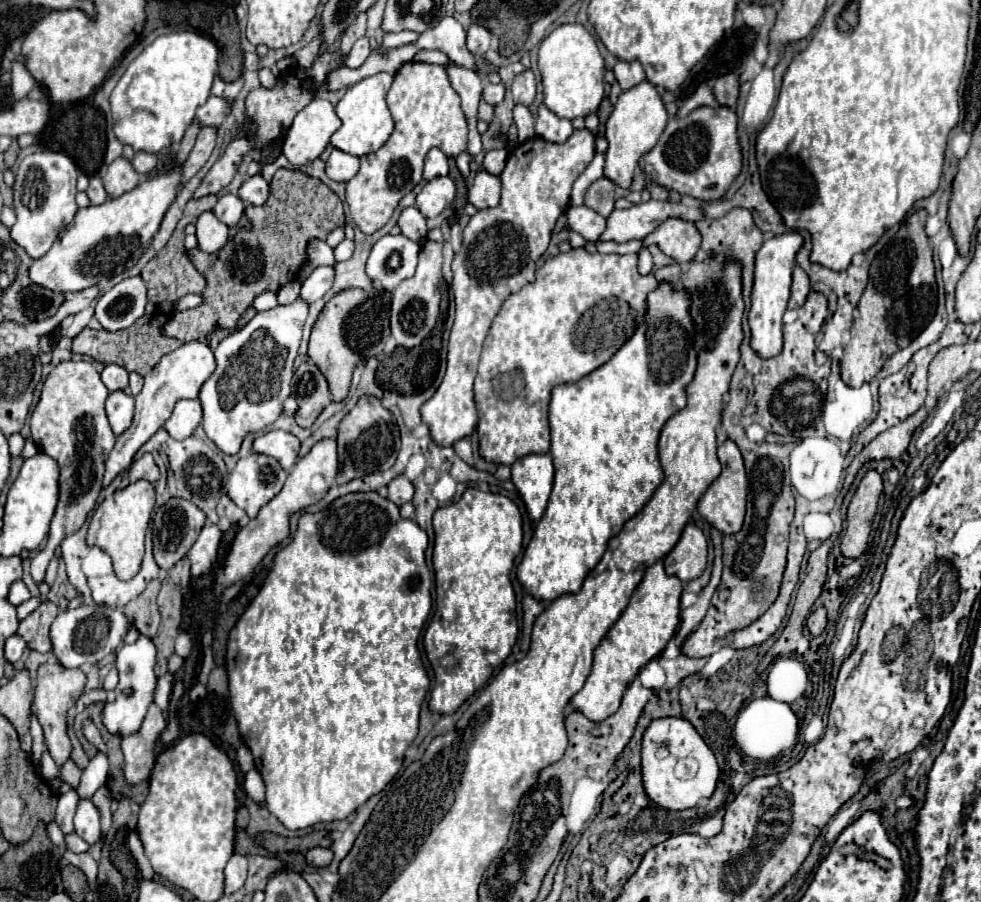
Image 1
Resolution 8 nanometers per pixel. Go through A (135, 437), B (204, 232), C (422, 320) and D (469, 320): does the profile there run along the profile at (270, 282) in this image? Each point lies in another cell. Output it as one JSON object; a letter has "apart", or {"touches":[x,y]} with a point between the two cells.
{"A":{"touches":[194,340]},"B":{"touches":[212,252]},"C":"apart","D":"apart"}

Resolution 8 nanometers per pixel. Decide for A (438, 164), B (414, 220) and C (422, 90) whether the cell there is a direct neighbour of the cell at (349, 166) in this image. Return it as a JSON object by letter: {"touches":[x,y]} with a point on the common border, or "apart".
{"A":"apart","B":"apart","C":{"touches":[357,172]}}

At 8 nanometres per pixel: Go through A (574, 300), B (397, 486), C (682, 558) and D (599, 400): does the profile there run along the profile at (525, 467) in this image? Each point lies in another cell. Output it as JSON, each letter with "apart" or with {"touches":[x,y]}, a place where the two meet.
{"A":{"touches":[528,454]},"B":"apart","C":"apart","D":{"touches":[551,488]}}

